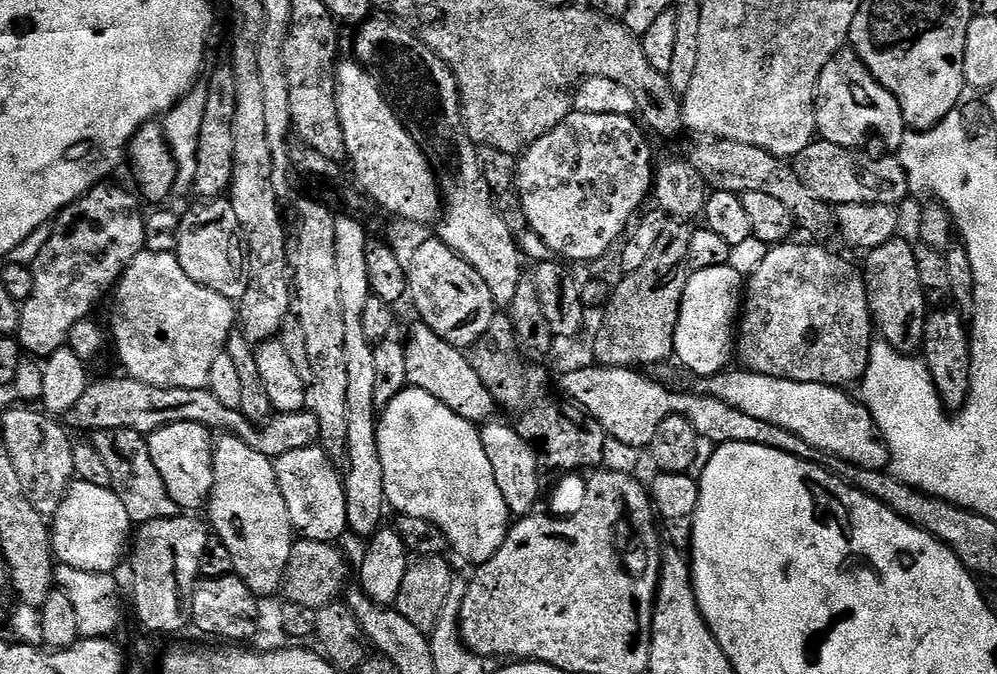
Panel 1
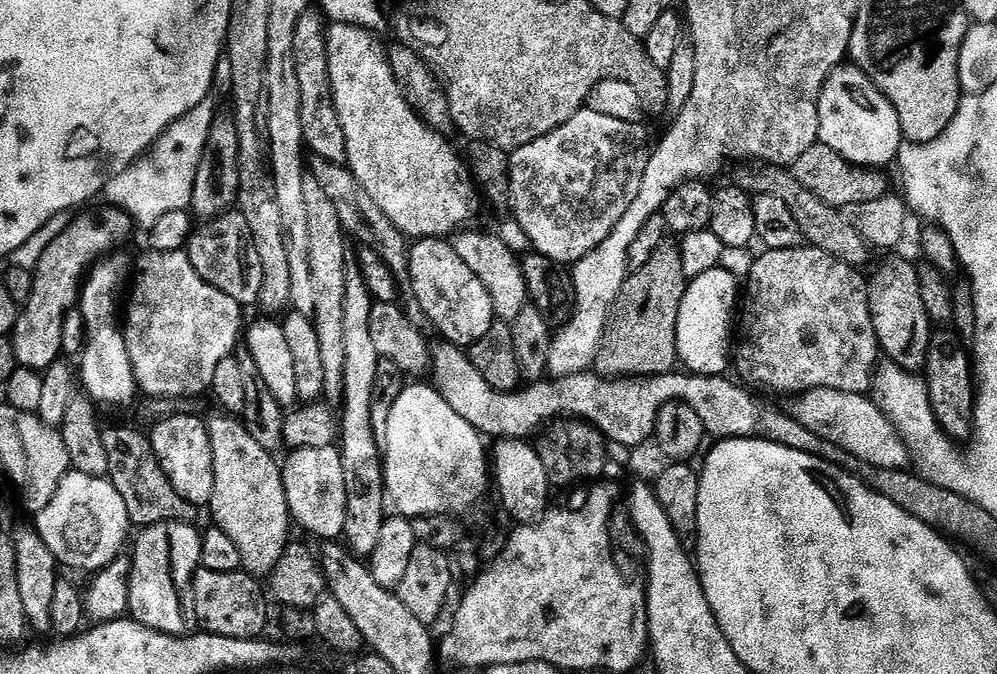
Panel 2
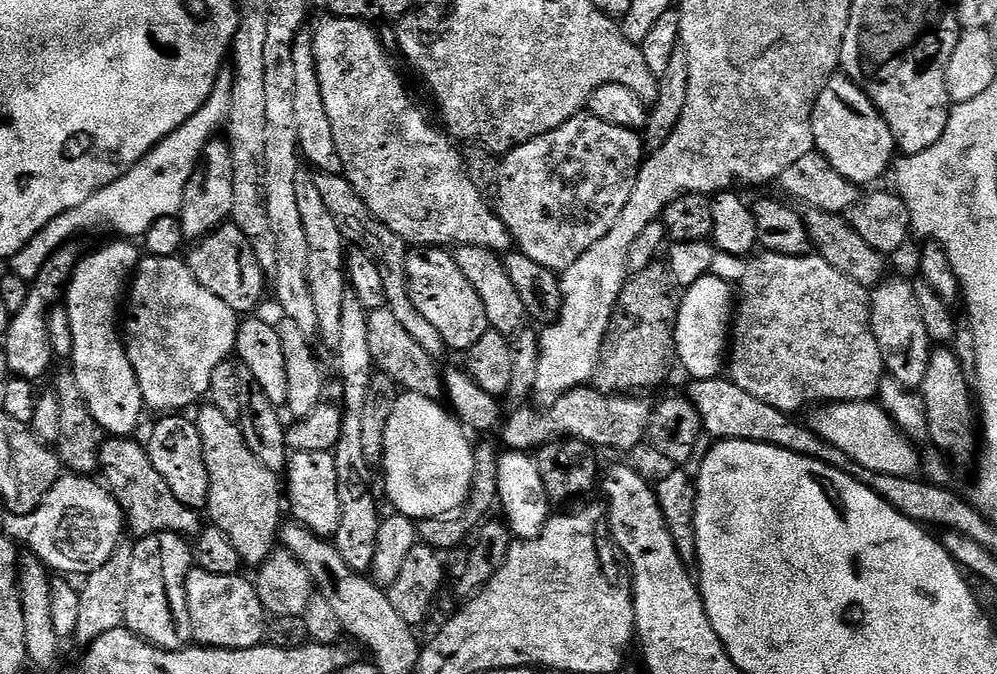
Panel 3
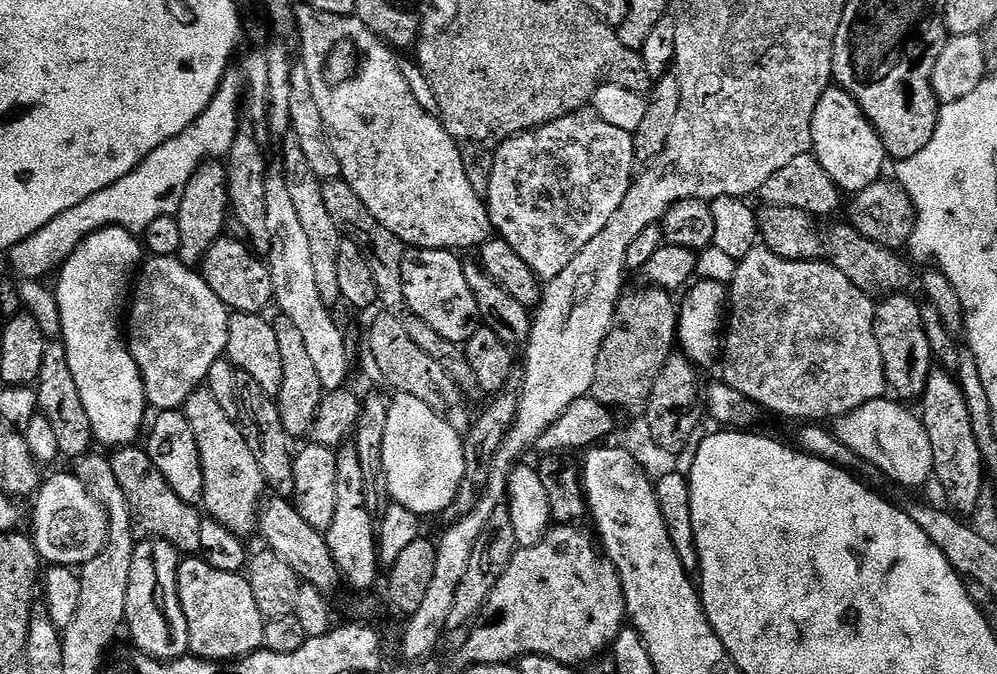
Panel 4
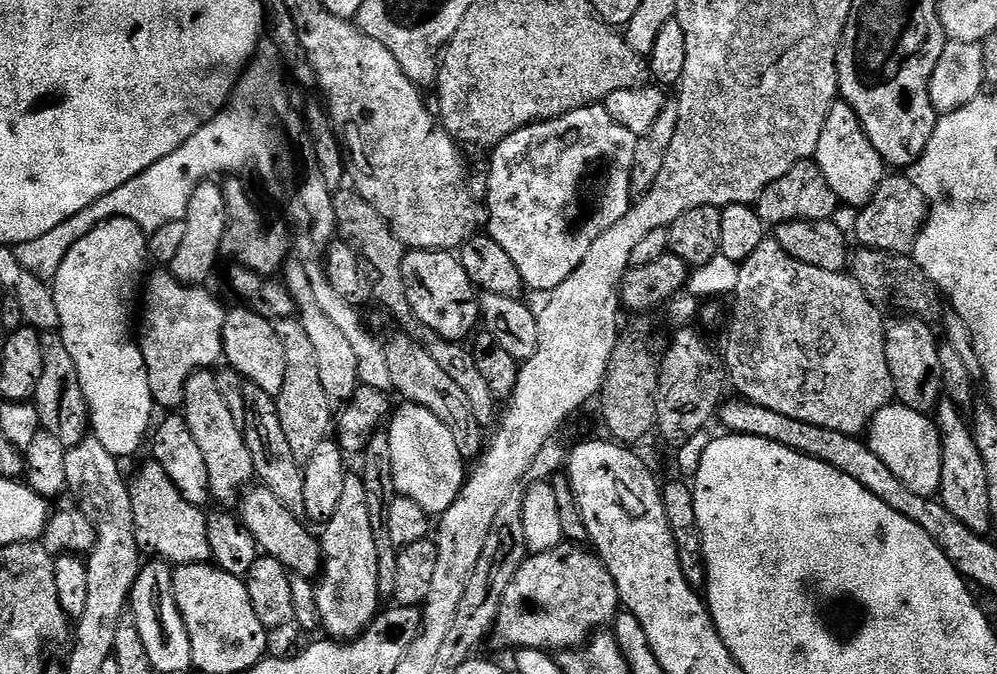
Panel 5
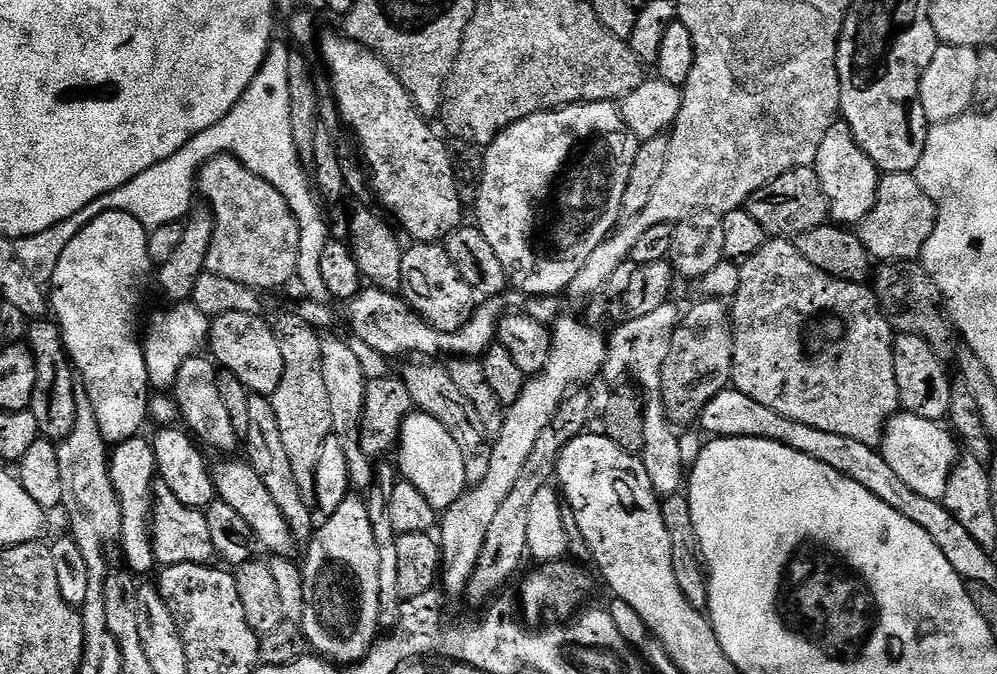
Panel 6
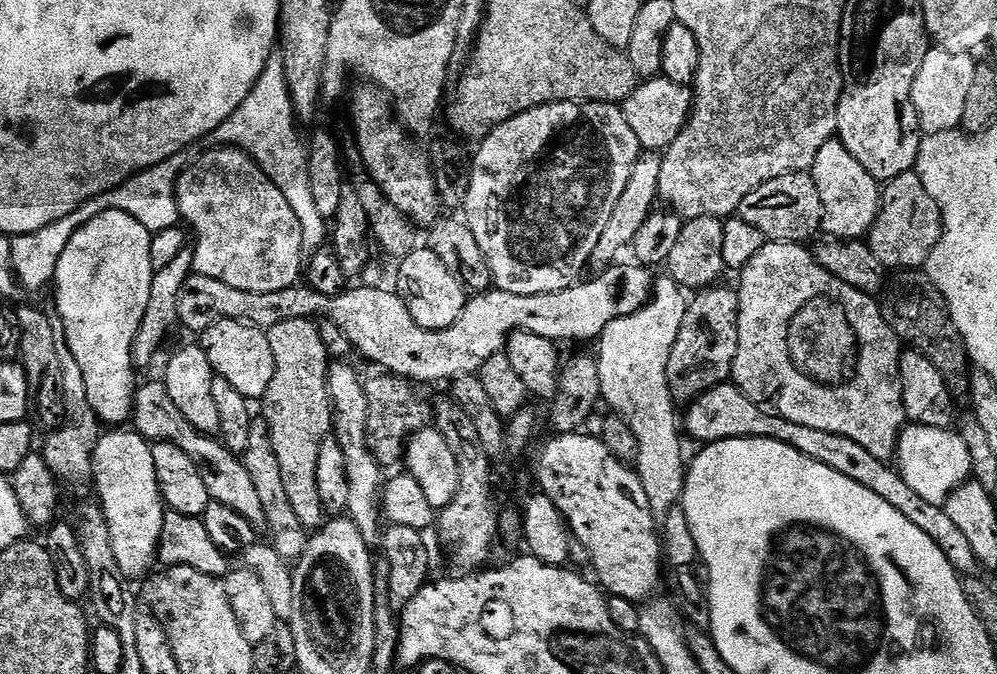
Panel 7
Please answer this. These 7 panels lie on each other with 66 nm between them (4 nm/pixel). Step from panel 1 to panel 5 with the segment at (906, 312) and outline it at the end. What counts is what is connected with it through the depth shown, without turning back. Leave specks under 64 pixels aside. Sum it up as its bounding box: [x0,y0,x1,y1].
[885,318,945,414]

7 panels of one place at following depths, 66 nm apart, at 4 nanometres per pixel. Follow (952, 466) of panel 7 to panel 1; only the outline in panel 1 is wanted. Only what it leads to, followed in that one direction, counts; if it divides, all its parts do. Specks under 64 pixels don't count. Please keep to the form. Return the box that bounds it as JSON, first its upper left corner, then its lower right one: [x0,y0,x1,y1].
[699,370,889,472]

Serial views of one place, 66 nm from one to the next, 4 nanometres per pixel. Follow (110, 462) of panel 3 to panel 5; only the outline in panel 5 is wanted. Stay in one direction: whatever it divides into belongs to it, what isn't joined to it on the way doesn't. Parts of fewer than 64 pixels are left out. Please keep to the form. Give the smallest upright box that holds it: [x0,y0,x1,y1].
[128,458,212,565]

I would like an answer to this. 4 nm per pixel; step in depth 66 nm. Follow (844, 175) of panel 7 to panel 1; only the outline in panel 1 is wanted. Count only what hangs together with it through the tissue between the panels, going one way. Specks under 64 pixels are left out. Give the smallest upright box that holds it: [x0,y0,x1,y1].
[816,50,906,150]

